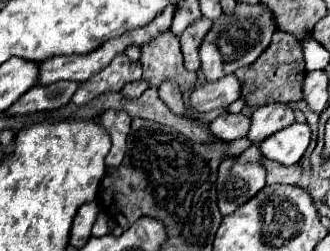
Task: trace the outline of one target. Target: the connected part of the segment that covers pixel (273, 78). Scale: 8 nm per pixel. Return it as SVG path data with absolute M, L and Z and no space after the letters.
M276 31L270 47L252 65L238 69L234 75L242 83L242 99L246 101L248 107L262 107L262 105L274 103L274 101L282 101L282 103L300 101L302 83L306 77L302 47L292 35L288 35L284 31Z

